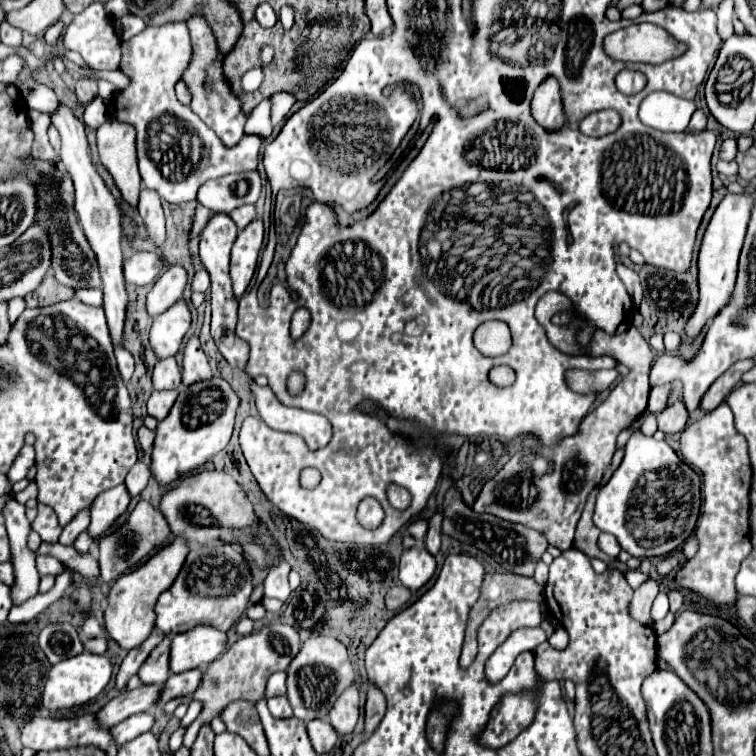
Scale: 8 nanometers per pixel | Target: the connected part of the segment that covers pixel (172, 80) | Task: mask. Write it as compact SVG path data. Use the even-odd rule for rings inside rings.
M184 22L144 28L140 34L122 42L120 70L128 76L130 84L108 104L108 114L112 118L136 128L138 166L144 186L156 190L162 200L172 204L196 200L196 190L204 184L204 180L256 170L258 150L262 146L258 136L244 136L236 148L224 148L220 138L192 112L192 108L178 102L174 86L182 80L190 60L192 42ZM192 136L200 142L196 152L190 148Z

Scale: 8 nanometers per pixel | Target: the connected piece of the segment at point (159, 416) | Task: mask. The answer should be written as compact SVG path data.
M170 390L170 392L152 392L152 396L148 398L148 414L154 416L156 420L164 420L164 416L168 416L176 396L178 396L176 390Z

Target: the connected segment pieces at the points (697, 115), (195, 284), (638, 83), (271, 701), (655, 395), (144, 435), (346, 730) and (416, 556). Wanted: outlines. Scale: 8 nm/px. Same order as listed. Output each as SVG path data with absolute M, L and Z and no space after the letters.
M696 110L696 112L692 114L692 120L690 120L688 130L690 130L690 132L700 132L700 130L704 130L704 128L706 128L706 114L704 114L704 110Z
M200 270L192 278L192 292L208 292L210 288L210 276L206 270Z
M624 69L615 78L618 90L624 94L632 95L642 91L646 85L646 77L640 71Z
M286 696L268 698L268 708L270 708L272 716L276 716L276 718L290 718L292 716L292 706Z
M669 383L652 387L648 399L648 409L654 413L661 412L667 405L670 390Z
M140 426L140 430L138 430L138 440L140 440L140 446L142 446L142 450L152 450L152 444L154 444L154 430L148 430L146 426Z
M348 688L340 700L336 700L332 712L330 712L330 724L336 728L338 734L346 736L354 730L360 716L360 698L356 688Z
M408 548L400 558L400 582L408 590L420 590L436 572L434 556L422 548Z

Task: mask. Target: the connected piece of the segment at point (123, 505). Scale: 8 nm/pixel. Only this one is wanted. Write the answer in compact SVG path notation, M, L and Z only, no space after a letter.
M120 484L116 488L112 488L112 490L106 490L106 492L98 494L96 500L90 506L92 508L92 522L88 526L88 532L94 538L102 536L112 526L112 522L122 512L126 512L128 502L130 502L130 494L128 494L126 484Z

